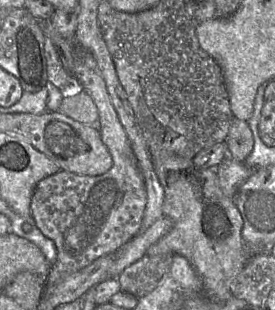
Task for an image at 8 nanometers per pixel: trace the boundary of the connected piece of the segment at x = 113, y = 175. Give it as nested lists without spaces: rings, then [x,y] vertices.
[[[74,39],[71,40],[71,51],[73,56],[73,75],[81,87],[91,96],[98,109],[99,122],[97,127],[103,143],[107,146],[112,156],[112,166],[106,173],[98,176],[79,175],[60,170],[43,178],[35,186],[30,203],[31,216],[34,218],[40,231],[55,243],[57,250],[56,261],[51,264],[47,277],[46,291],[55,287],[69,275],[90,265],[99,257],[117,251],[136,236],[141,230],[147,203],[146,187],[137,158],[112,104],[97,62],[93,55]]]

